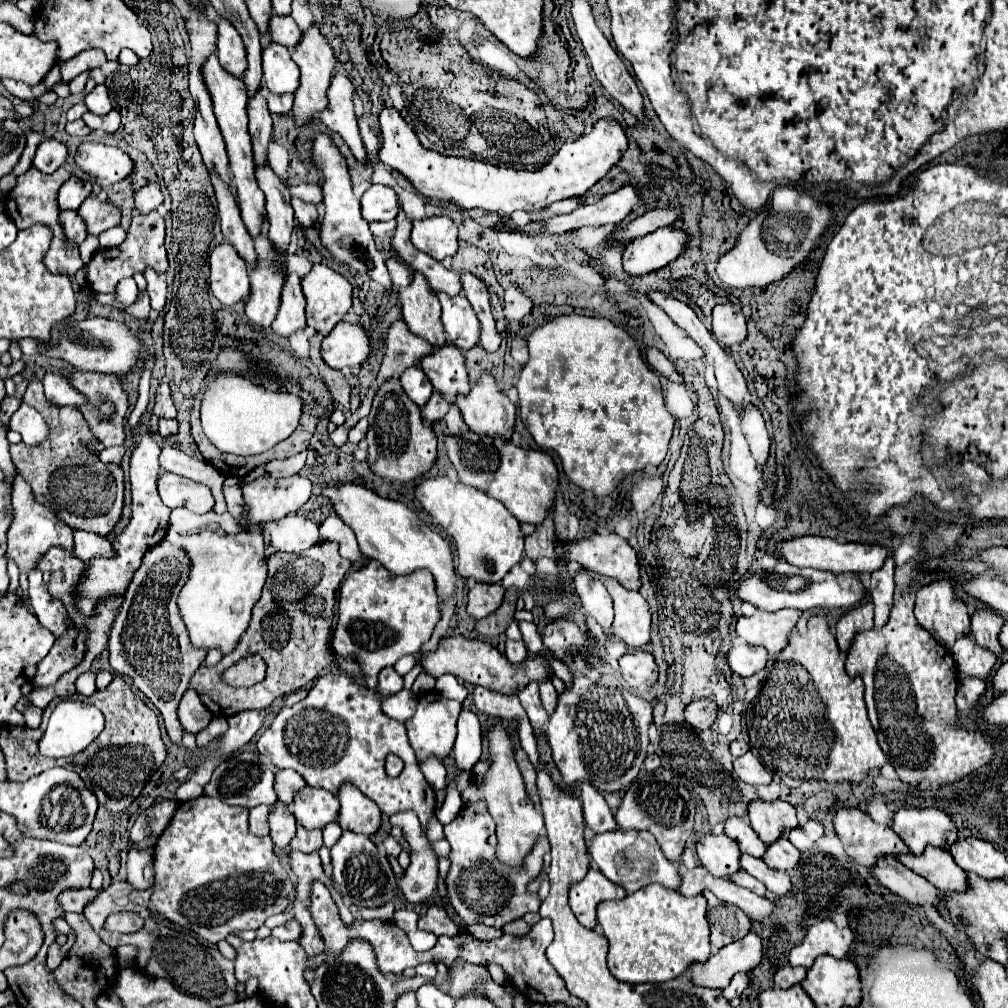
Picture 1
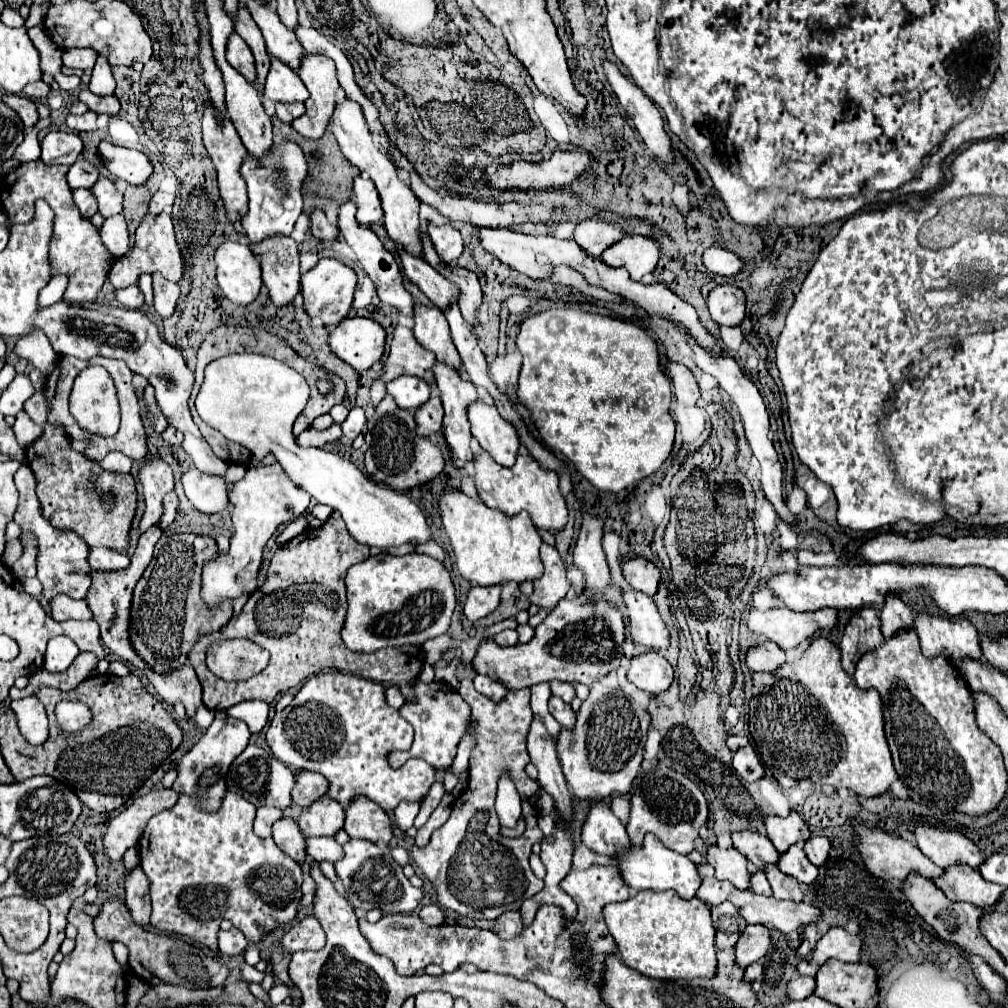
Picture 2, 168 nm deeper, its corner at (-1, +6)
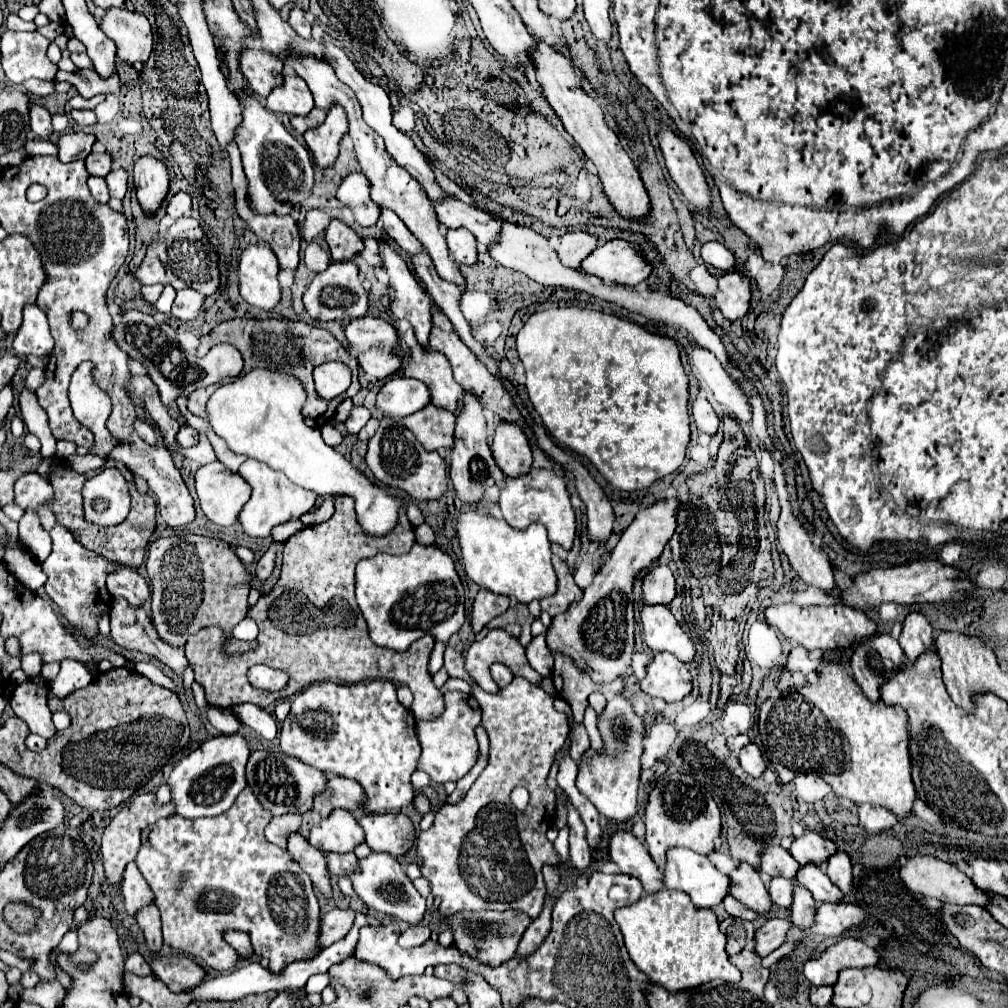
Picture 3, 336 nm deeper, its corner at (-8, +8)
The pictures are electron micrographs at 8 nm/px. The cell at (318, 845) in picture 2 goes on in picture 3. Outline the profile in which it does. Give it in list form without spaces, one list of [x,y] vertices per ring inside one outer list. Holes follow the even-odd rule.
[[[325,852],[327,870],[335,876],[345,876],[351,870],[357,870],[357,858],[353,852]]]

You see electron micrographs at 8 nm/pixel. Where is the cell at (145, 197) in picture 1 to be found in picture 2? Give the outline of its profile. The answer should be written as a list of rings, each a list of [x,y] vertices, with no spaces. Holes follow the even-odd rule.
[[[158,190],[158,192],[152,196],[152,202],[149,203],[148,212],[144,218],[148,218],[148,216],[154,218],[154,216],[158,216],[160,212],[168,212],[168,214],[171,215],[174,201],[174,194],[164,194],[164,192]]]

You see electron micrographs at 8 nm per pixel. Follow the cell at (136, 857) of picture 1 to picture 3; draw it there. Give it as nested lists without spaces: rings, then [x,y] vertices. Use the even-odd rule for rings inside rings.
[[[147,904],[137,912],[137,924],[141,926],[145,940],[147,940],[147,948],[151,952],[159,952],[163,946],[163,938],[161,938],[161,918],[159,918],[159,908],[155,904]]]

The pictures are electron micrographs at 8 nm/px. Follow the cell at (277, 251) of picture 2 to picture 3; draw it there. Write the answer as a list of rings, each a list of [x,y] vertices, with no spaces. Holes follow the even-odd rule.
[[[237,144],[229,146],[229,158],[231,158],[231,166],[233,166],[233,188],[235,188],[235,208],[237,208],[237,214],[249,224],[249,228],[253,230],[255,236],[259,236],[265,244],[269,244],[269,248],[273,250],[273,254],[279,260],[279,268],[289,268],[289,270],[295,272],[297,266],[299,266],[299,228],[297,228],[295,220],[291,216],[257,216],[257,214],[249,212],[249,206],[245,204],[247,180],[245,180],[245,174],[243,174],[243,166],[241,166]]]

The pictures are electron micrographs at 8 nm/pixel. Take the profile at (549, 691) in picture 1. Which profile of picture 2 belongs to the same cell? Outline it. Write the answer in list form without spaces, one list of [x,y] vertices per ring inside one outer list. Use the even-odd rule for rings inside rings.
[[[552,696],[550,702],[548,702],[548,708],[550,708],[550,714],[558,720],[558,724],[562,724],[562,728],[566,728],[566,730],[572,730],[572,728],[574,728],[574,718],[576,718],[576,714],[574,714],[574,710],[570,708],[570,704],[562,702],[562,698]]]

